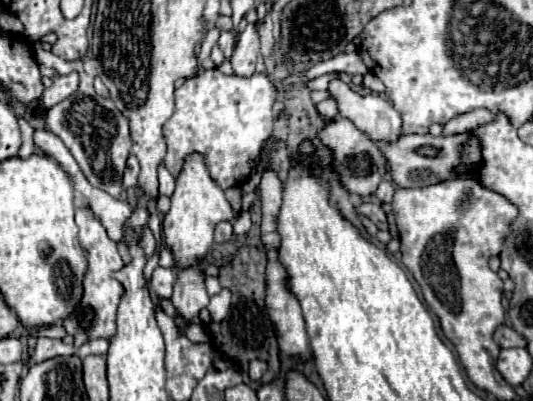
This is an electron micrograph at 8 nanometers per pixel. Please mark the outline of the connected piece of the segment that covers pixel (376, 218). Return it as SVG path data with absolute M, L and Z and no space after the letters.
M362 203L362 205L356 207L356 213L368 217L378 229L388 229L386 215L384 215L384 211L382 211L380 205L376 205L376 203Z

